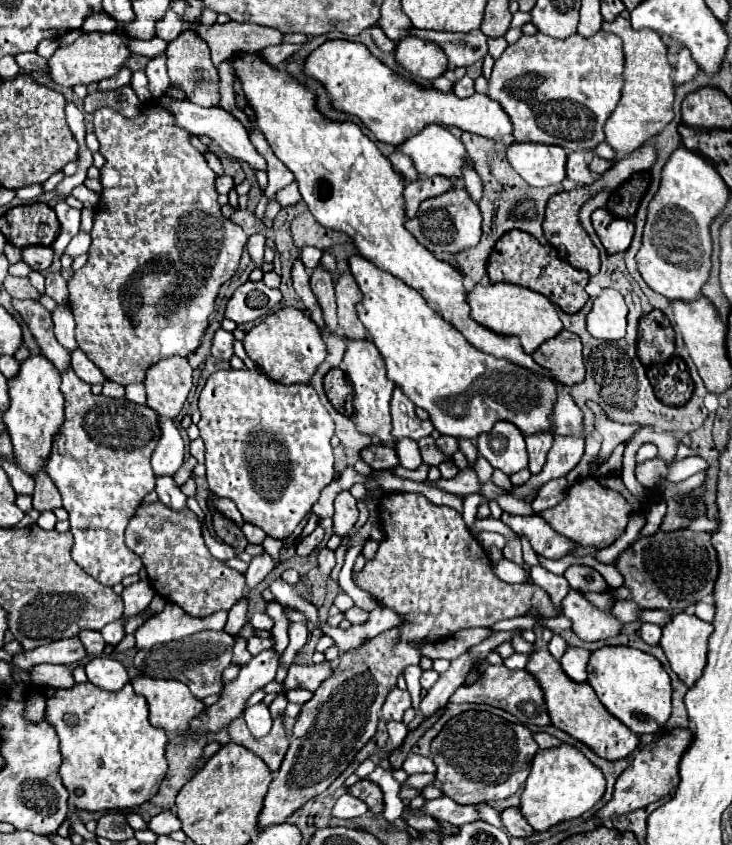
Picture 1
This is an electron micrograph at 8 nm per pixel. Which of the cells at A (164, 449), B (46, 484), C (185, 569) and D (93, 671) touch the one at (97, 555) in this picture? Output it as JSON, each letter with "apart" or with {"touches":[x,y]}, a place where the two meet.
{"A":{"touches":[154,448]},"B":{"touches":[55,486]},"C":{"touches":[124,538]},"D":"apart"}

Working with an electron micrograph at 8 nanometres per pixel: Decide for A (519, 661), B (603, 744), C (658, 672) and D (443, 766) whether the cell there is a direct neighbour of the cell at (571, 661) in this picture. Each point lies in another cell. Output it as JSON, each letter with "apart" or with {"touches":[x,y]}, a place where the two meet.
{"A":"apart","B":{"touches":[568,676]},"C":{"touches":[587,667]},"D":"apart"}

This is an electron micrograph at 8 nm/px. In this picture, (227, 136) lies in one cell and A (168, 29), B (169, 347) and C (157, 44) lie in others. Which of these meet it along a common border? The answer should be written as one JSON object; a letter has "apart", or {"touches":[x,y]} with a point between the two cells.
{"A":"apart","B":{"touches":[174,119]},"C":"apart"}

